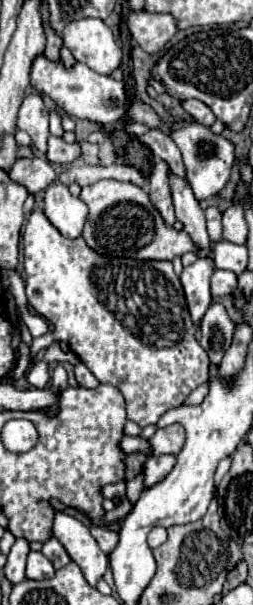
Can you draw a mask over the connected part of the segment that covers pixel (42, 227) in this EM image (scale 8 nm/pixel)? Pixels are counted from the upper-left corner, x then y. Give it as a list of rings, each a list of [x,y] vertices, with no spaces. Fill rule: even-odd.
[[[35,209],[27,219],[23,231],[23,257],[29,305],[53,325],[53,331],[33,345],[45,349],[53,339],[67,343],[99,383],[115,385],[123,393],[127,419],[135,421],[139,427],[155,425],[165,411],[179,407],[193,389],[209,381],[209,357],[195,339],[195,325],[171,261],[139,261],[99,255],[83,237],[63,237],[41,209]]]

